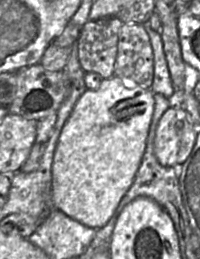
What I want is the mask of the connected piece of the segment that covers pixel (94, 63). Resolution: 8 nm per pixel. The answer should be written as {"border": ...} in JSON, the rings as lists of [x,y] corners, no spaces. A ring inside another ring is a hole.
{"border":[[[116,16],[100,20],[88,20],[81,28],[77,39],[78,59],[85,72],[96,72],[103,79],[114,76],[119,30],[123,22]]]}

